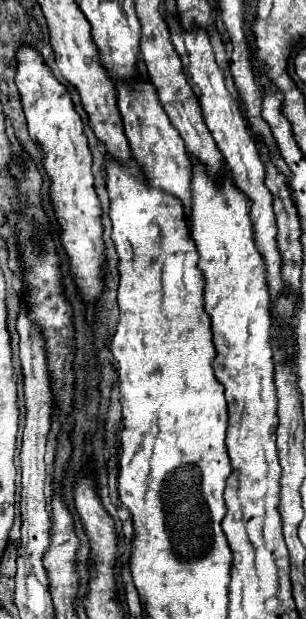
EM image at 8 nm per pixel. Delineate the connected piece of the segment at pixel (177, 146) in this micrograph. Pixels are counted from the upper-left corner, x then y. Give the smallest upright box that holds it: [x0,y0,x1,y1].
[115,77,191,217]

